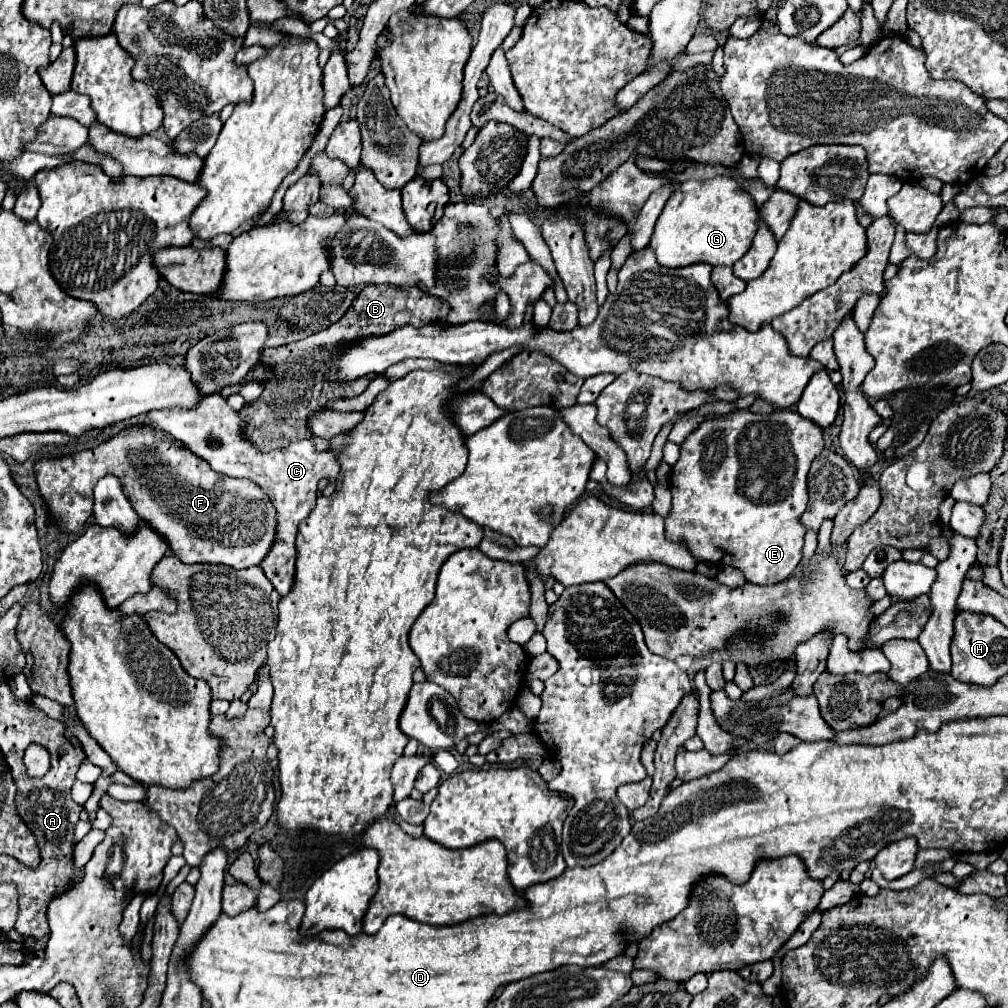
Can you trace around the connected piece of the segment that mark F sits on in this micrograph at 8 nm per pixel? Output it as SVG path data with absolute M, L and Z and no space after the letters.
M150 425L126 427L92 449L64 457L42 457L34 463L40 495L52 515L52 521L62 533L78 533L84 527L92 515L92 489L108 473L120 479L122 491L136 509L138 519L148 523L154 531L160 531L160 535L168 539L170 551L182 563L222 563L232 569L246 569L258 565L272 547L276 535L276 511L260 485L250 479L232 479L212 471L204 459L170 439L168 433Z

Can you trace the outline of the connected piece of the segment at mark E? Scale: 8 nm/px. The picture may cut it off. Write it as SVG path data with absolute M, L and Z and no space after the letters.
M740 409L736 413L704 421L682 443L680 459L672 467L672 509L664 519L666 539L672 543L684 543L698 561L706 561L716 567L730 565L740 569L746 581L754 585L774 585L788 579L802 559L806 527L800 517L808 505L806 475L810 463L822 449L822 429L790 409L776 409L770 415Z

